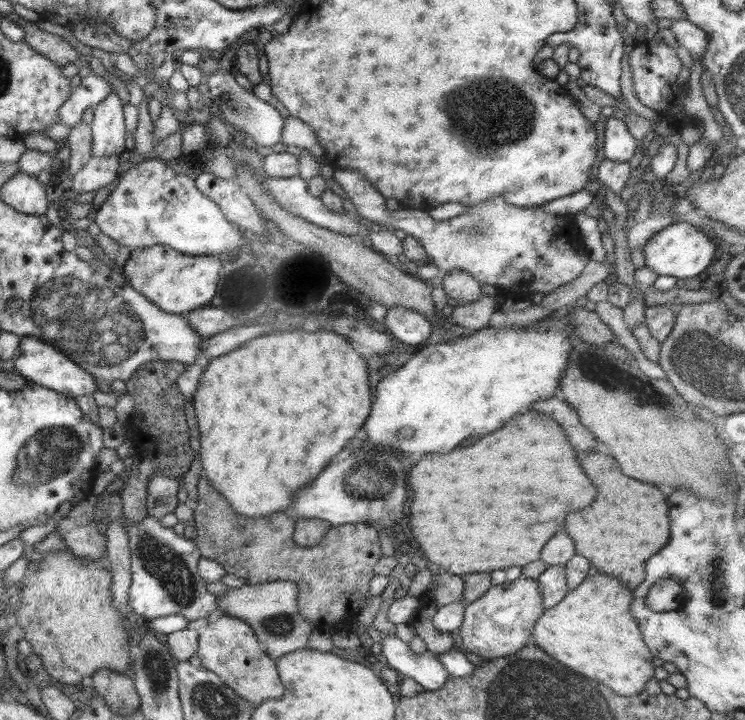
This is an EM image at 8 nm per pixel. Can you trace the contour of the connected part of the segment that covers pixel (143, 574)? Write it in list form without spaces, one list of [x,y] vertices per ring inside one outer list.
[[[121,514],[121,523],[127,531],[130,550],[130,586],[126,601],[129,611],[145,620],[178,615],[191,622],[218,610],[217,597],[207,592],[206,583],[199,577],[196,566],[202,556],[193,541],[174,533],[172,527],[163,526],[153,516],[146,515],[139,524],[131,524]]]

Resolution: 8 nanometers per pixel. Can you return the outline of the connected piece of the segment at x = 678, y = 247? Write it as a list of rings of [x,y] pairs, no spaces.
[[[685,221],[671,223],[651,236],[642,247],[643,266],[650,268],[657,276],[675,276],[678,280],[691,278],[707,268],[712,261],[713,254],[715,254],[715,249],[715,239],[707,229],[692,226]]]

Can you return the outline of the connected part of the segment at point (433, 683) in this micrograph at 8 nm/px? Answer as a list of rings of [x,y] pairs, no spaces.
[[[381,632],[381,638],[383,643],[380,659],[387,667],[415,680],[425,691],[433,691],[443,686],[448,674],[437,656],[428,651],[415,655],[408,647],[409,644],[401,642],[396,636]]]

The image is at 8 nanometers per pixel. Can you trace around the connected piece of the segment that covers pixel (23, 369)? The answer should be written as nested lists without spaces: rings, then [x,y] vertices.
[[[21,337],[12,361],[14,370],[22,376],[25,382],[53,390],[53,392],[58,392],[63,396],[71,398],[73,396],[91,397],[93,392],[97,390],[94,376],[89,374],[86,369],[75,364],[70,358],[63,356],[63,353],[53,348],[52,345],[45,344],[36,338]]]

